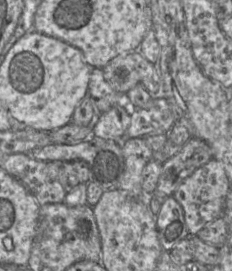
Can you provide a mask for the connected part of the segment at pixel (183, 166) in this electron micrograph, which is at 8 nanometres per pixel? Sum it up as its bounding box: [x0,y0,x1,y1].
[153,137,212,199]

